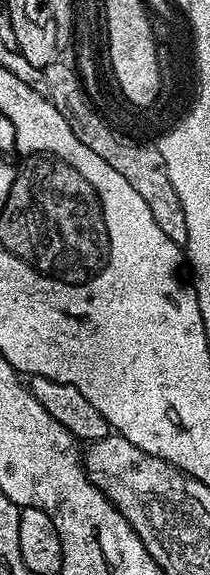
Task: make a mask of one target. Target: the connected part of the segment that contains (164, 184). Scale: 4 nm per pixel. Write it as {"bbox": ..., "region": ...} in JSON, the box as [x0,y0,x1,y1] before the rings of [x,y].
{"bbox":[43,60,187,248],"region":[[[65,60],[47,64],[43,70],[43,80],[47,80],[45,97],[51,104],[55,104],[63,120],[71,124],[71,132],[75,132],[75,136],[79,136],[79,140],[87,144],[91,152],[95,152],[95,156],[107,160],[107,164],[111,164],[119,176],[125,177],[127,184],[131,184],[131,188],[143,196],[147,208],[151,208],[155,224],[159,224],[159,228],[163,228],[163,232],[167,232],[167,236],[171,236],[177,246],[184,248],[187,244],[187,220],[183,216],[183,204],[179,204],[179,195],[171,185],[171,176],[167,176],[167,164],[163,164],[163,156],[157,151],[156,145],[133,140],[116,125],[108,126],[102,111],[89,101],[80,74],[70,63],[68,66]]]}

